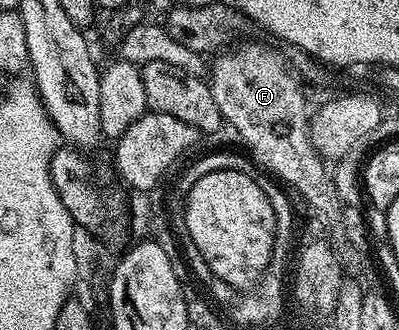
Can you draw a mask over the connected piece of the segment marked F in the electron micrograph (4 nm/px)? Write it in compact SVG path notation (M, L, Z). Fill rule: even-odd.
M246 45L219 53L213 59L208 81L216 108L220 108L225 125L231 126L242 137L243 144L250 146L250 158L281 183L294 183L316 210L317 221L332 224L345 211L336 188L329 183L327 163L310 143L310 118L306 114L306 98L298 87L299 79L293 73L290 75L281 60L266 47Z

